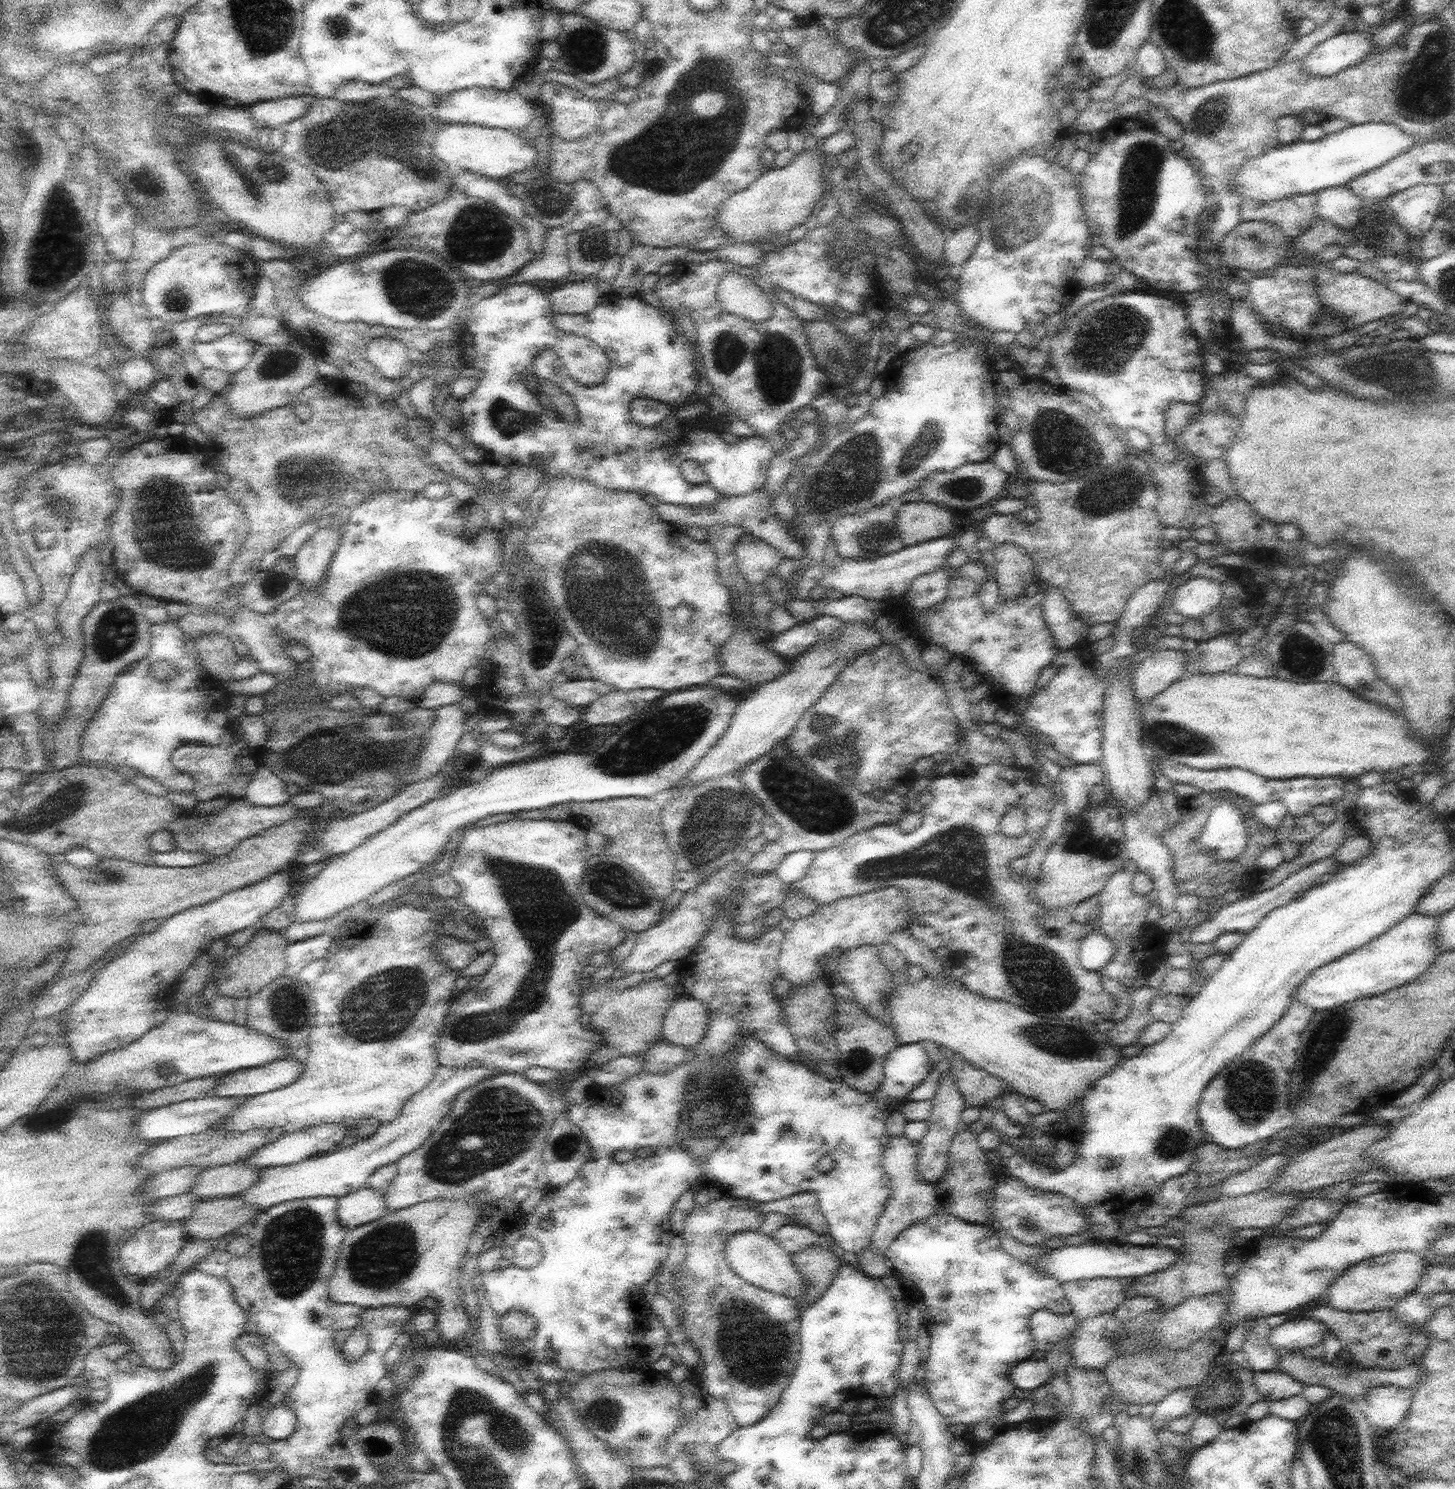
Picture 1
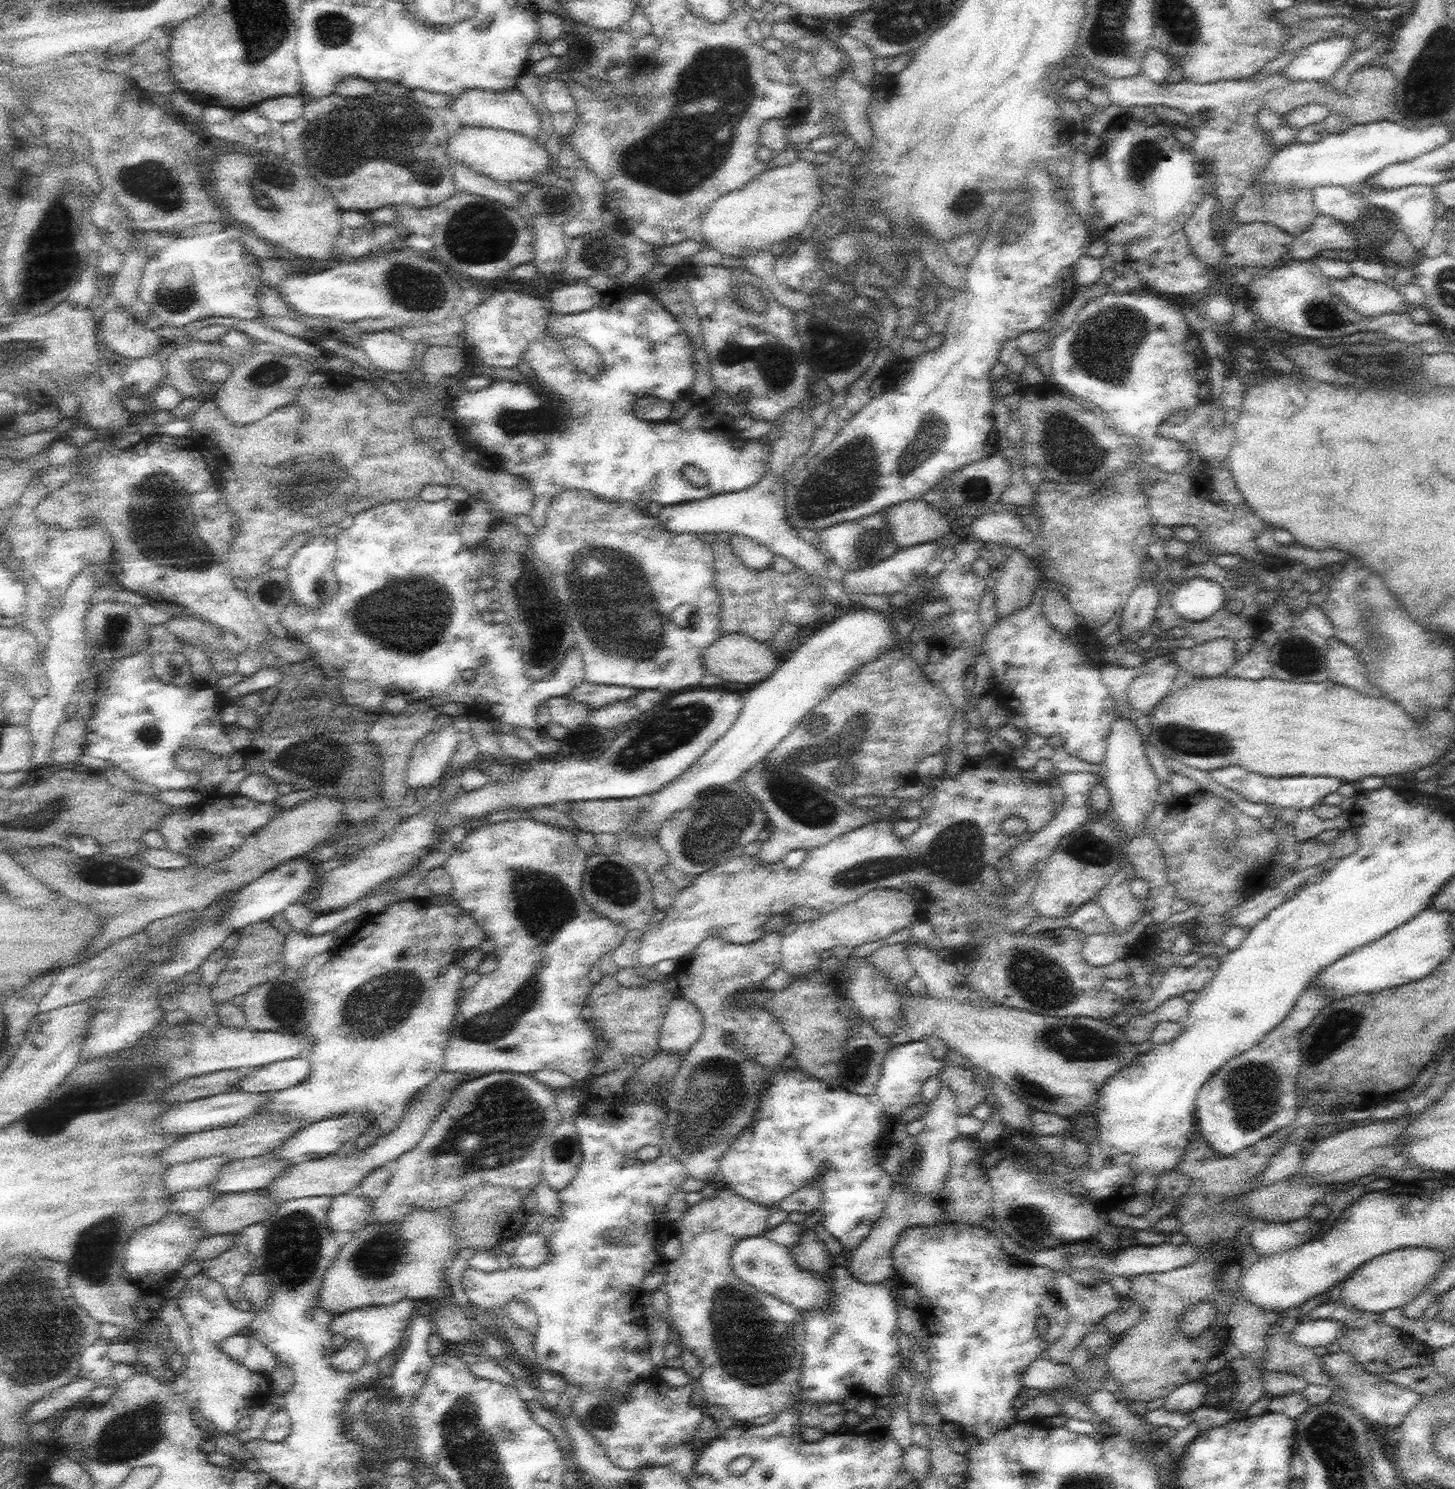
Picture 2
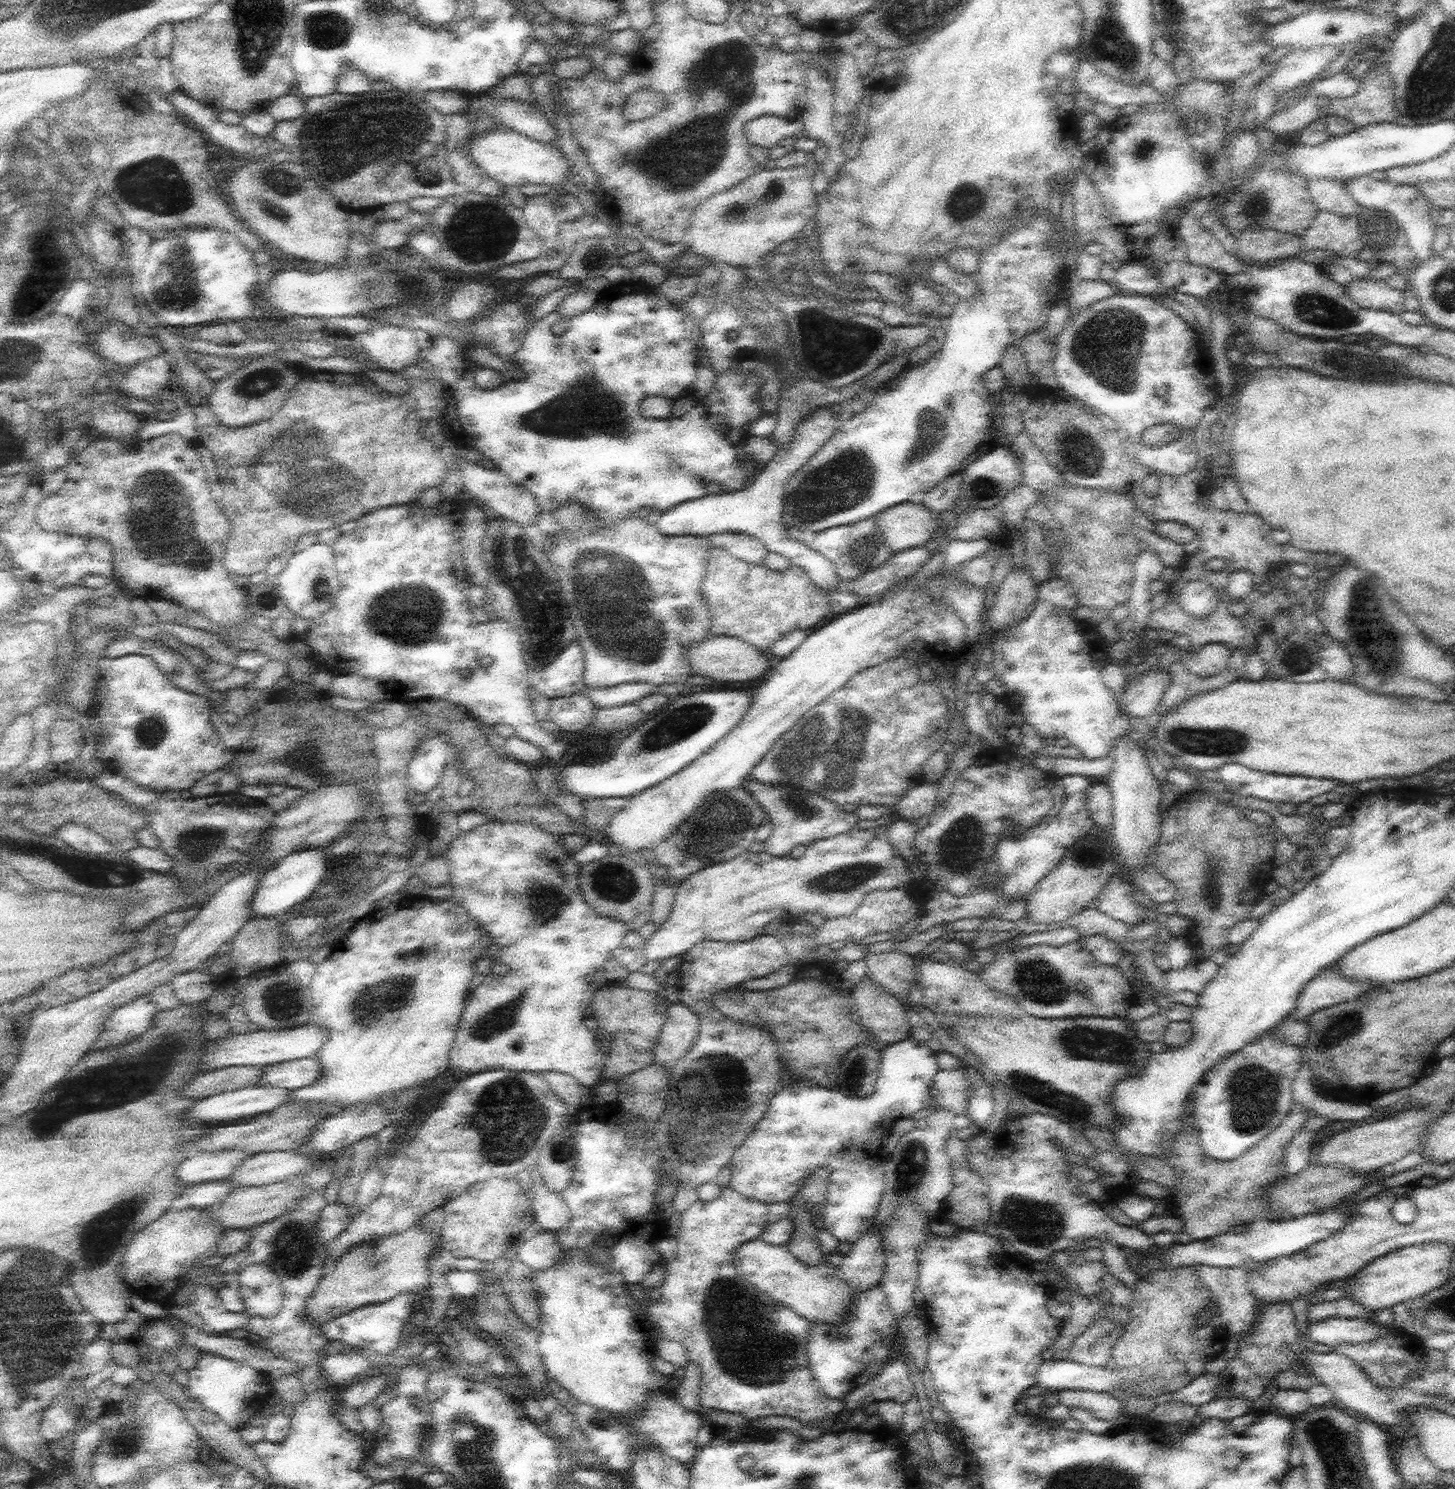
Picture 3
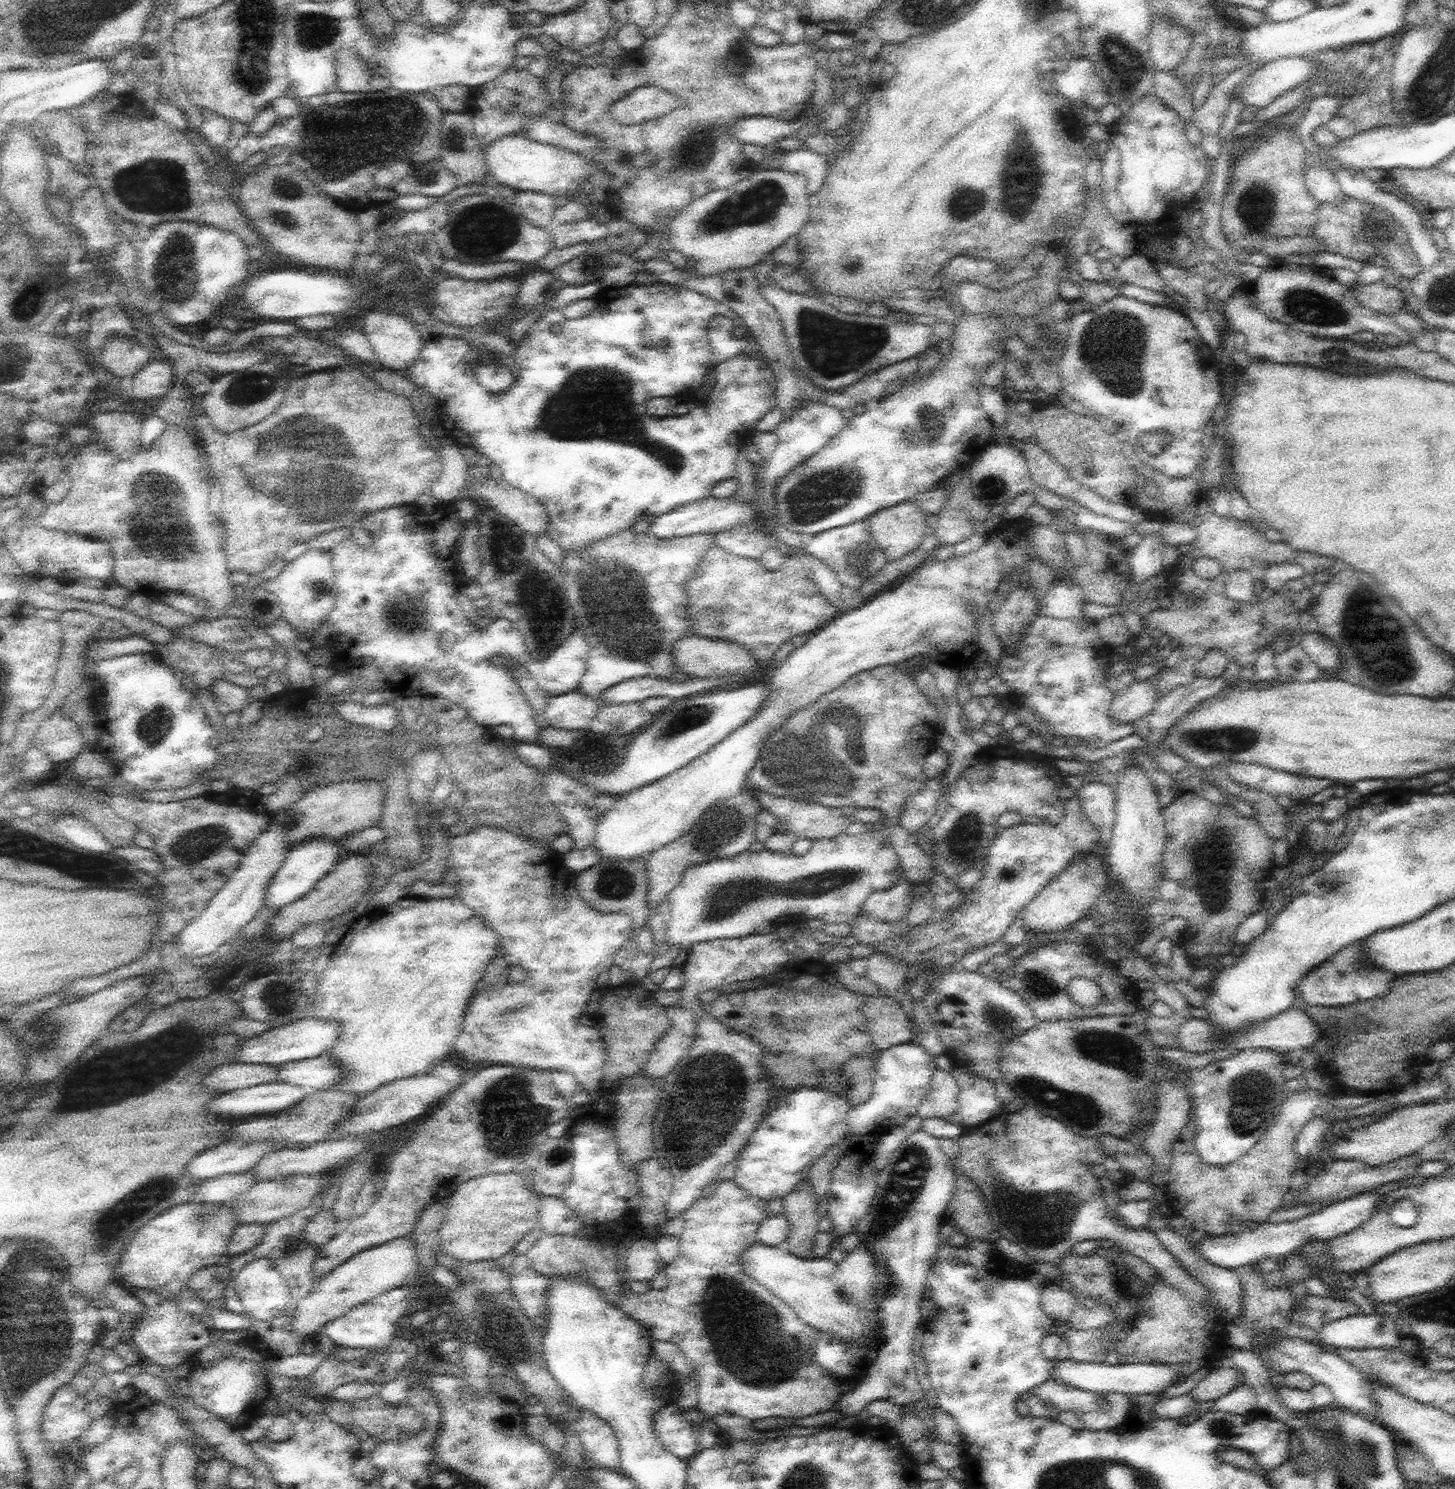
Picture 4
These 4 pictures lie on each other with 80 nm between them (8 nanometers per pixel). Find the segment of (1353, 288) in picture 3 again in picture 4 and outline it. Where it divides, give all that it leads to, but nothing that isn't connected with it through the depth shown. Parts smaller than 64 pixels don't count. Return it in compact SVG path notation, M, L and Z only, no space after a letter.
M1384 280L1366 286L1353 285L1355 297L1370 310L1382 314L1398 315L1404 307L1405 297L1402 290L1393 285L1387 285Z

